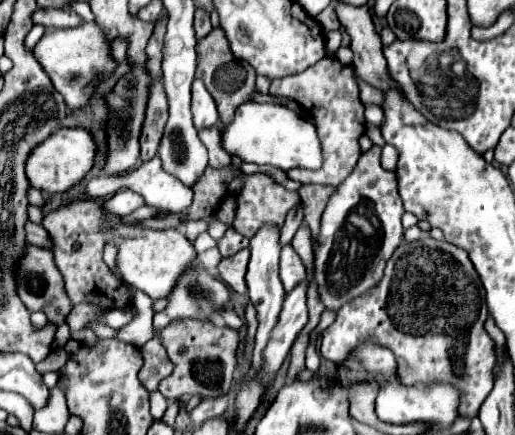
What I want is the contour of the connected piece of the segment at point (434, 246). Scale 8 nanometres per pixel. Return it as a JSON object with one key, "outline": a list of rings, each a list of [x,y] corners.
{"outline":[[[419,237],[419,241],[401,243],[395,249],[377,287],[345,303],[337,311],[335,323],[321,333],[321,355],[335,365],[343,365],[361,343],[373,341],[393,351],[397,359],[397,381],[401,385],[449,383],[459,391],[459,417],[477,417],[481,403],[493,387],[493,367],[497,363],[493,339],[483,327],[487,315],[485,291],[469,255],[453,243]]]}

